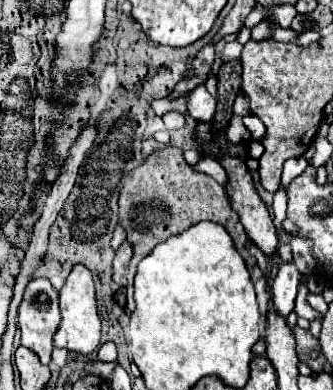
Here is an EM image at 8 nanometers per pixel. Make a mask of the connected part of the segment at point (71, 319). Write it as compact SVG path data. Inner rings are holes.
M74 266L70 276L66 278L66 284L60 290L60 312L62 312L62 324L54 334L54 346L66 348L72 354L92 356L100 346L100 316L94 298L92 274L86 266Z

